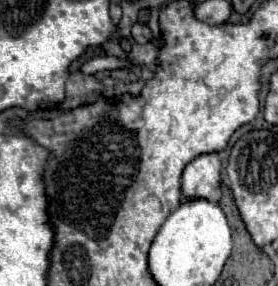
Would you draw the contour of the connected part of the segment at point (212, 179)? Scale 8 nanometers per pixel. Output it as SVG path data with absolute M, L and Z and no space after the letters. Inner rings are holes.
M209 152L209 154L201 154L195 160L191 160L183 170L181 188L187 198L197 196L197 198L207 198L207 200L219 202L221 200L221 160L219 160L219 156L215 152Z

